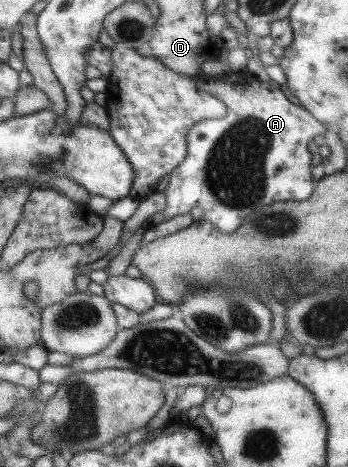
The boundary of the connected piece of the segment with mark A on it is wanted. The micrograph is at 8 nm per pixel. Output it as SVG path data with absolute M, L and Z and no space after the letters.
M247 70L226 71L218 78L201 76L200 79L208 94L224 102L226 115L222 119L198 121L190 128L186 134L186 156L168 175L168 184L163 190L166 207L146 218L142 226L144 230L178 214L189 214L192 208L200 208L202 220L210 222L221 234L231 234L245 216L258 207L266 206L270 202L306 200L312 192L314 181L310 176L311 154L308 144L317 134L325 133L325 126L299 104L288 101L278 84L271 80L258 81L256 76Z

